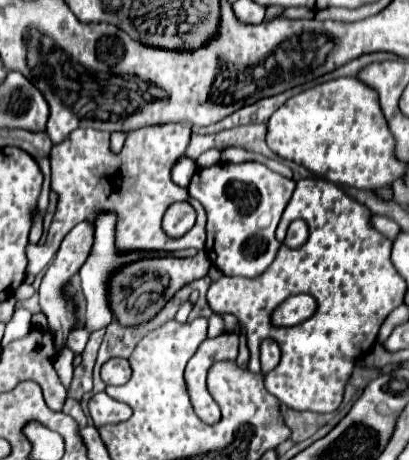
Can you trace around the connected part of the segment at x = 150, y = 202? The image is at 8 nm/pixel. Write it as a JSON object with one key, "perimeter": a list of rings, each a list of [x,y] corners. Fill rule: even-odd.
{"perimeter":[[[166,123],[166,125],[152,125],[144,129],[136,129],[128,135],[124,147],[120,153],[114,155],[110,151],[110,133],[108,131],[96,131],[96,129],[76,129],[68,139],[64,139],[58,145],[52,145],[52,155],[50,155],[50,169],[52,169],[52,191],[58,195],[58,205],[46,235],[44,245],[28,245],[26,255],[28,255],[27,274],[36,276],[44,270],[44,267],[54,259],[60,241],[66,237],[66,233],[76,227],[80,221],[96,223],[100,213],[116,213],[116,251],[118,253],[130,253],[130,251],[178,251],[178,249],[204,249],[206,241],[206,211],[202,205],[188,195],[186,189],[178,187],[170,179],[170,169],[172,165],[184,155],[186,147],[190,143],[190,125],[184,123]],[[176,201],[188,201],[198,213],[196,225],[192,231],[188,231],[180,239],[168,239],[166,233],[162,231],[162,215],[164,211],[176,203]]]}

